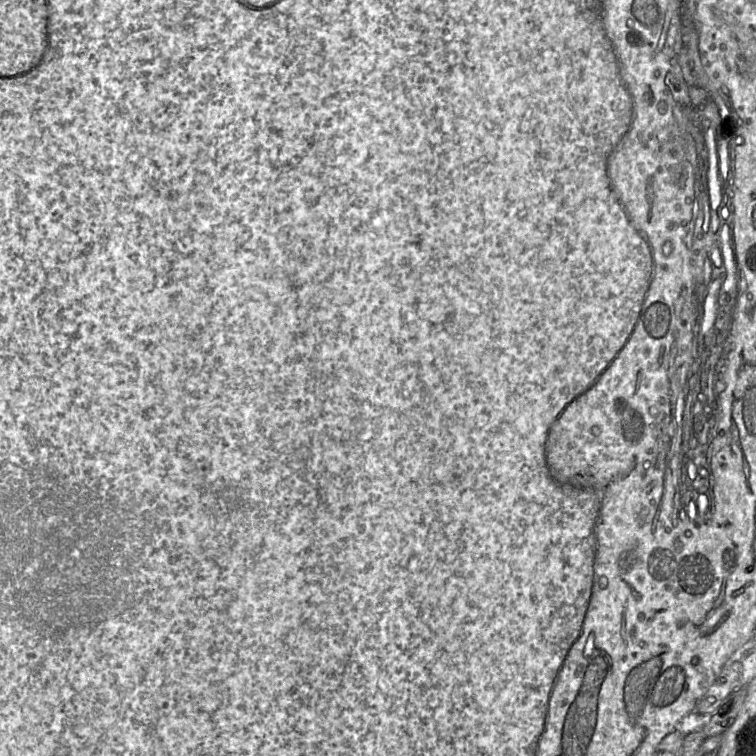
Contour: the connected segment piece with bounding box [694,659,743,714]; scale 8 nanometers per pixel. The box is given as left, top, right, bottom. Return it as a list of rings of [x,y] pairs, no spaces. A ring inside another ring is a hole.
[[[727,660],[719,676],[698,701],[695,712],[713,714],[723,701],[736,689],[741,688],[743,666],[740,661]]]

